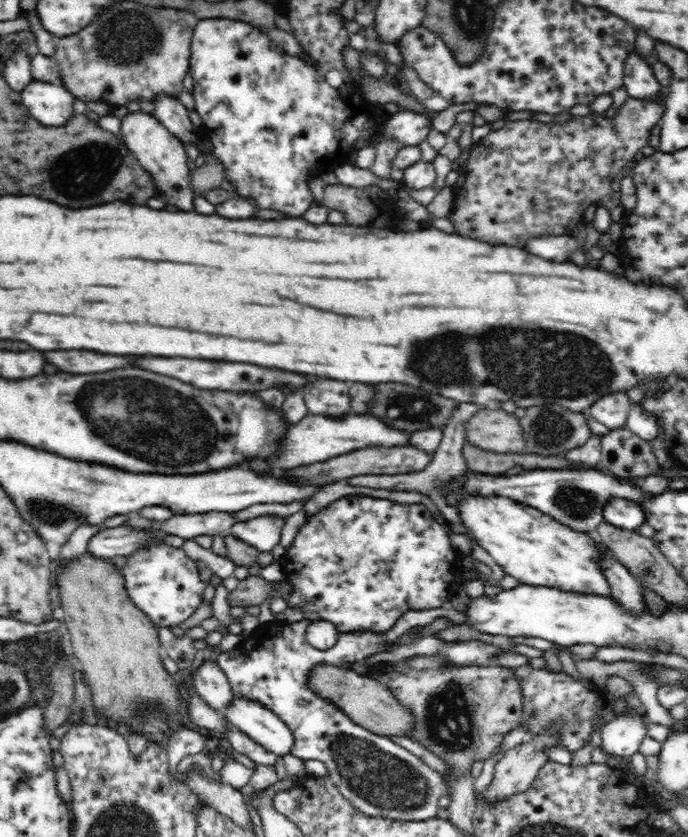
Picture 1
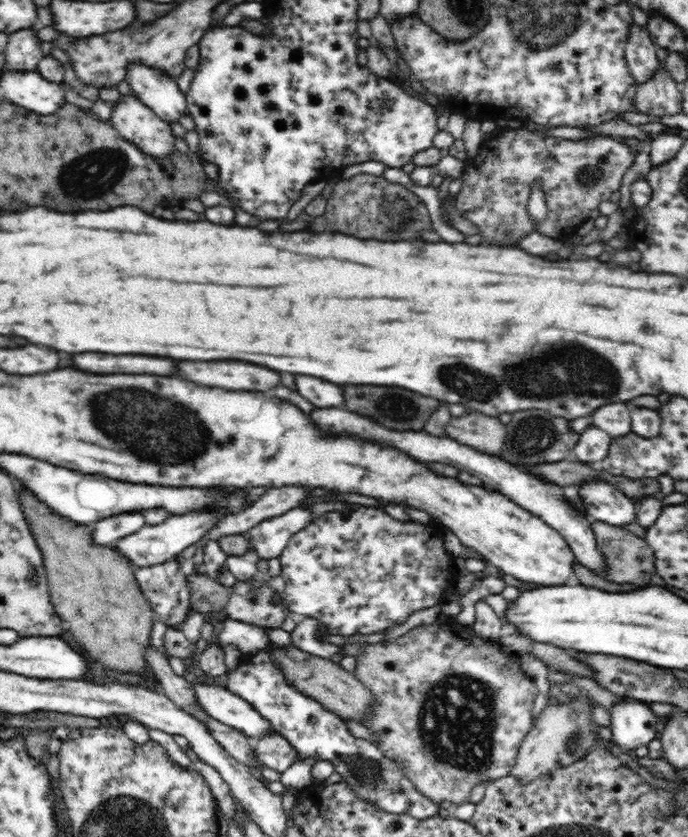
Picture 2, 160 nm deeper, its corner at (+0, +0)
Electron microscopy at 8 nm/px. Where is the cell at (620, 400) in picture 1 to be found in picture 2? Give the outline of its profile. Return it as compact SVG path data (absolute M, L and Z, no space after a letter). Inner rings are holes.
M606 404L604 408L595 410L590 416L592 416L592 424L611 437L629 436L631 433L630 411L624 404Z

